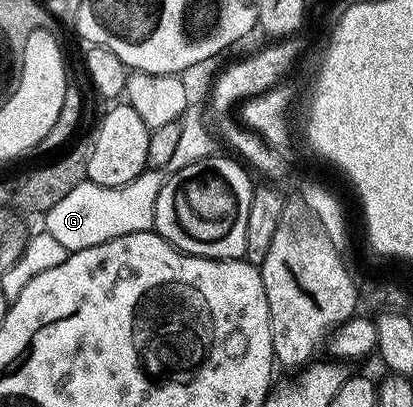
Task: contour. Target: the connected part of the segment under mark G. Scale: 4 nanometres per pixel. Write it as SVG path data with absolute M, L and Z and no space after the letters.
M147 167L124 186L99 186L84 179L45 214L45 232L53 235L61 247L73 253L85 247L97 247L121 235L152 232L155 228L157 195L161 195L161 187L167 178L168 174L164 170Z

